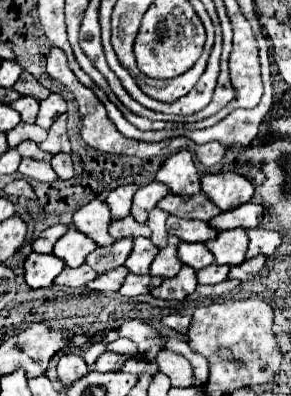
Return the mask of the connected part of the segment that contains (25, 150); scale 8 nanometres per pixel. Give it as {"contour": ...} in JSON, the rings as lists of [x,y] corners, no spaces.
{"contour":[[[22,141],[20,145],[16,145],[16,151],[22,157],[30,157],[30,159],[36,159],[36,161],[50,161],[52,159],[52,155],[48,155],[46,151],[42,151],[38,147],[38,143],[32,143],[32,141]]]}

